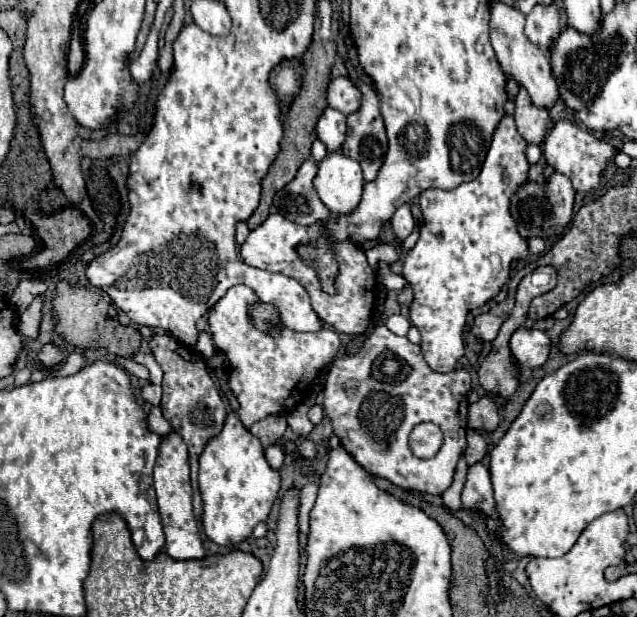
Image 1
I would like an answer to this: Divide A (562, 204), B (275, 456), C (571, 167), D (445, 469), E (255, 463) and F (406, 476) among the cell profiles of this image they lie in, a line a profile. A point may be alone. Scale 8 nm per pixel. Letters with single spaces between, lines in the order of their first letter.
A
B
C
D F
E

